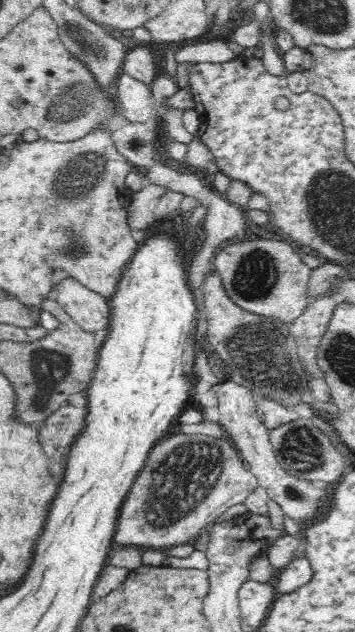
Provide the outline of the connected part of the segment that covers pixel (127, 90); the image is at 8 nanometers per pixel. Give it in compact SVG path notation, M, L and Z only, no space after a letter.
M123 73L115 82L117 82L115 102L120 105L122 115L129 122L150 124L154 111L148 86Z

